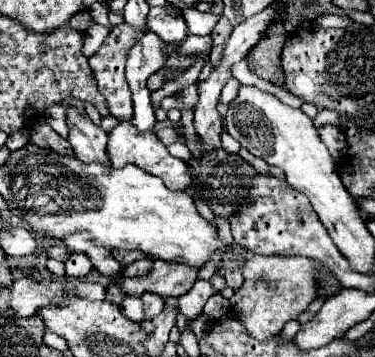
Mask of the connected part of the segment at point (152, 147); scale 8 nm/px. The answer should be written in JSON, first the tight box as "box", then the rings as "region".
{"box":[107,122,191,190],"region":[[[119,122],[111,132],[109,132],[109,142],[107,142],[107,156],[113,166],[125,166],[125,164],[135,164],[141,170],[159,176],[165,180],[165,186],[171,190],[187,190],[191,186],[191,176],[187,174],[187,164],[179,158],[173,158],[167,148],[161,144],[161,140],[155,136],[155,132],[139,132],[131,122]]]}

